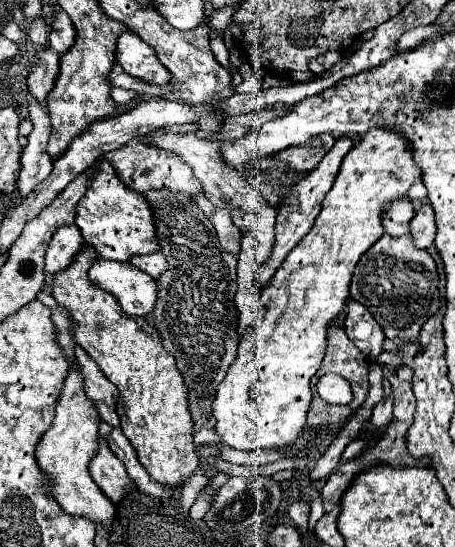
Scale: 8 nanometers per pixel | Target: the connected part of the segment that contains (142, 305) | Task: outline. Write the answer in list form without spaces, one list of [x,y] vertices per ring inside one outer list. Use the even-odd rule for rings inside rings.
[[[96,260],[90,268],[90,280],[116,296],[128,316],[146,316],[156,302],[156,280],[132,264],[114,260]]]

